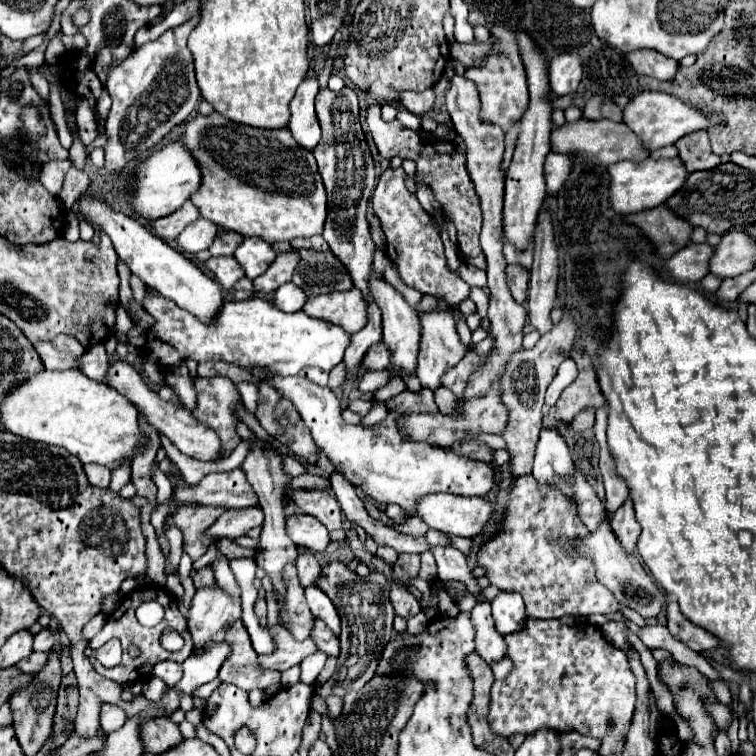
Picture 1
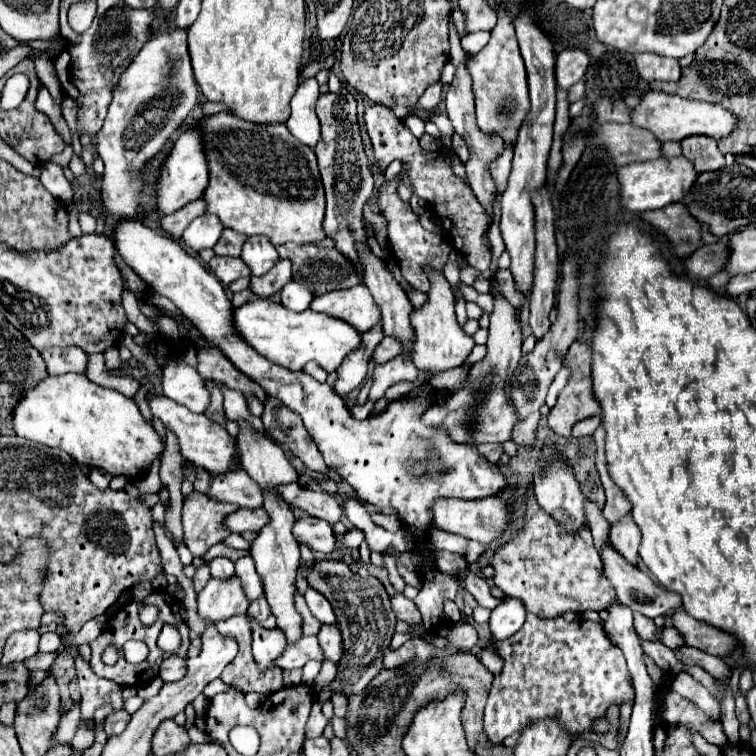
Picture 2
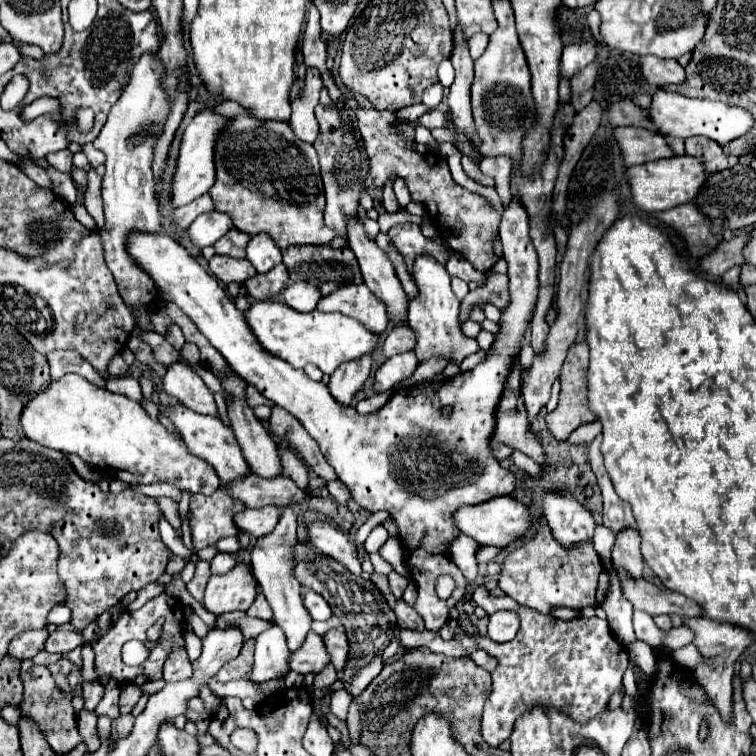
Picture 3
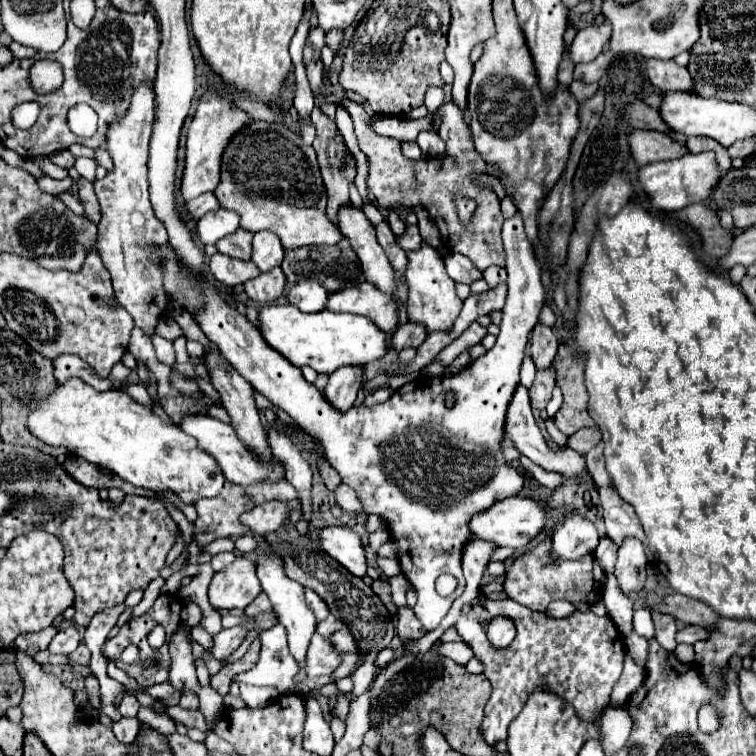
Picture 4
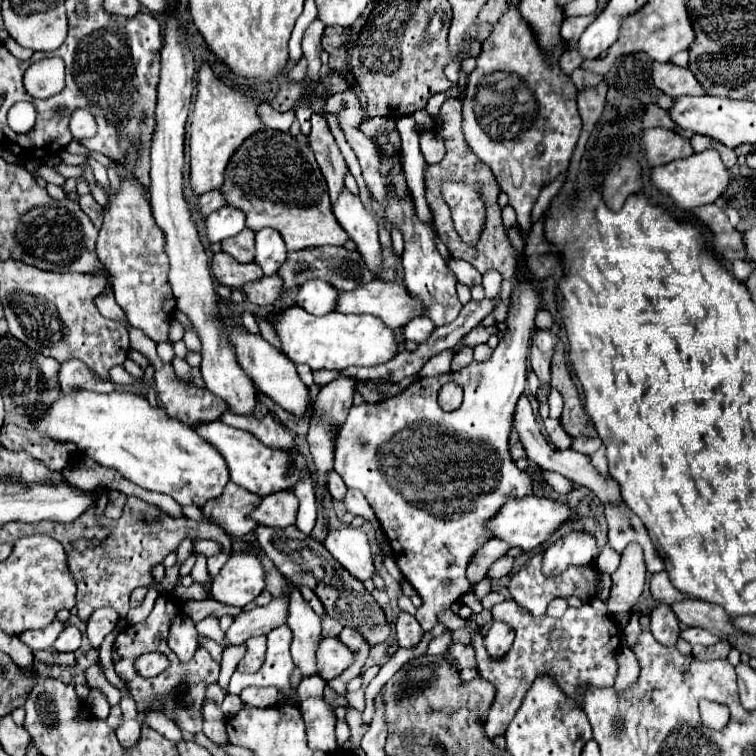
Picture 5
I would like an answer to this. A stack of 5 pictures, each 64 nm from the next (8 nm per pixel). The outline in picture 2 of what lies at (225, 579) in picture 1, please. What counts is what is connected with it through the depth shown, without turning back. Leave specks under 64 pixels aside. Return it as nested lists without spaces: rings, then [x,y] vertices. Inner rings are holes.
[[[214,558],[210,564],[212,578],[230,578],[234,574],[234,562],[228,558]]]

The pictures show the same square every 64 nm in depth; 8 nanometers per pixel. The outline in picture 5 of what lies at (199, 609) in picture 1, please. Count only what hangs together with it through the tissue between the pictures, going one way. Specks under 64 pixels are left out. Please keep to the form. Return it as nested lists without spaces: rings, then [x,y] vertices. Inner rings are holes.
[[[232,552],[220,574],[212,580],[210,596],[222,604],[246,606],[264,588],[264,568],[250,552]]]

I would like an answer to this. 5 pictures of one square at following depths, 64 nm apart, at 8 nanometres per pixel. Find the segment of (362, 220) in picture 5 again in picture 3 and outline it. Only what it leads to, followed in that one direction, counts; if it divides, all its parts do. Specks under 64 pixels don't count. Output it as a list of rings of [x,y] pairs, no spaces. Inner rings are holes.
[[[358,216],[358,220],[352,220],[352,222],[350,222],[350,234],[348,234],[348,236],[350,236],[348,244],[350,244],[352,252],[354,252],[356,258],[358,258],[358,264],[360,264],[360,270],[362,270],[362,276],[364,276],[366,286],[368,286],[380,300],[384,300],[392,324],[396,324],[396,326],[404,324],[404,322],[406,322],[406,310],[408,310],[408,298],[406,298],[406,292],[402,290],[402,284],[400,284],[400,280],[398,280],[396,272],[394,272],[394,266],[392,266],[390,258],[388,258],[386,252],[382,252],[382,250],[376,246],[376,242],[368,236],[368,232],[364,230],[364,222],[362,222],[360,216]]]

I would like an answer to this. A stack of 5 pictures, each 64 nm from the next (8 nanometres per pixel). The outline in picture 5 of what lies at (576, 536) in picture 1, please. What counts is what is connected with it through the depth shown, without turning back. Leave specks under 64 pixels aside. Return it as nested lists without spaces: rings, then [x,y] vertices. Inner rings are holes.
[[[542,552],[536,554],[534,558],[530,558],[530,562],[528,562],[520,572],[514,572],[514,574],[510,576],[510,586],[508,586],[508,592],[512,594],[512,598],[514,598],[522,608],[526,608],[532,616],[544,616],[548,604],[550,604],[554,598],[566,598],[566,596],[570,596],[572,592],[576,592],[576,590],[578,590],[576,584],[590,584],[590,598],[594,598],[596,588],[594,588],[594,568],[592,568],[592,566],[586,566],[586,568],[568,568],[564,574],[560,574],[560,576],[556,576],[556,578],[548,578],[548,576],[542,574],[540,564],[542,564]]]

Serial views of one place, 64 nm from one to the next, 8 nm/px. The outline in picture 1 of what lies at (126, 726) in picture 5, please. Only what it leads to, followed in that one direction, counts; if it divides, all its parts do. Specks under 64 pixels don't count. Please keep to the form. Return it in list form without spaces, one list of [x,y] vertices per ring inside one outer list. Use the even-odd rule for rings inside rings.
[[[108,704],[108,706],[102,706],[102,708],[100,708],[100,724],[102,724],[102,730],[104,730],[106,734],[122,728],[122,724],[124,724],[126,720],[128,720],[126,712],[124,712],[122,708],[118,708],[118,706]]]

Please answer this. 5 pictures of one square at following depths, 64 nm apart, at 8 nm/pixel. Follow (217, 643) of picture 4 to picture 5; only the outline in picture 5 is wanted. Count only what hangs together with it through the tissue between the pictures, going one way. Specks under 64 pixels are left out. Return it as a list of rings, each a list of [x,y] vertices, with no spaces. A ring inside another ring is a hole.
[[[288,594],[272,598],[270,604],[262,608],[254,608],[248,612],[240,612],[234,618],[234,624],[228,628],[226,638],[230,644],[242,644],[250,636],[262,636],[286,622],[286,608],[288,608]]]

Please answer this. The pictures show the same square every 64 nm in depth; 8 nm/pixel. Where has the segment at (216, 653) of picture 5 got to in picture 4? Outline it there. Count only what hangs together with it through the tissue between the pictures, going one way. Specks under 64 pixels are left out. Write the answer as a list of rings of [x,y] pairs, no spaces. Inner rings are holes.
[[[194,626],[194,628],[192,628],[192,638],[194,638],[204,650],[208,650],[208,646],[212,644],[212,636],[210,636],[208,632],[204,632],[200,626]]]

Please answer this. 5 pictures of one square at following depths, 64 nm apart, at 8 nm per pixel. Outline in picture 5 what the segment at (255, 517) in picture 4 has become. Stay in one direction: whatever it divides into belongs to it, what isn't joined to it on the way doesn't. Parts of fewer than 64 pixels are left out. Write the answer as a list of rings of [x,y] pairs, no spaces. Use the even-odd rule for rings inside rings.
[[[278,492],[270,494],[262,500],[262,504],[250,514],[258,524],[286,528],[296,522],[298,498],[294,492]]]

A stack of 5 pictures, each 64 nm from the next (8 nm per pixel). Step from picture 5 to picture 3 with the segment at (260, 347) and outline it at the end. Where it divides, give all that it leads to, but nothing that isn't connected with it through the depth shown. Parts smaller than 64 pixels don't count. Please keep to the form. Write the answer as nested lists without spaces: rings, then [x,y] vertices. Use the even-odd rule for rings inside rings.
[[[514,200],[510,208],[506,208],[502,214],[500,240],[504,248],[504,260],[508,262],[510,304],[502,310],[500,332],[496,336],[494,348],[488,350],[486,358],[474,370],[460,372],[454,378],[400,388],[376,412],[358,414],[354,406],[338,404],[330,396],[328,388],[322,382],[310,380],[304,374],[304,370],[290,368],[290,364],[278,360],[278,356],[270,356],[270,352],[262,352],[262,348],[258,348],[258,342],[254,340],[254,332],[250,332],[250,328],[246,328],[246,320],[242,320],[242,310],[238,310],[236,304],[232,304],[232,300],[220,288],[218,280],[210,276],[196,262],[196,258],[188,254],[188,250],[182,244],[174,242],[174,238],[170,236],[158,236],[158,234],[146,234],[146,232],[132,232],[132,236],[128,238],[128,252],[154,278],[160,298],[166,302],[174,302],[180,310],[184,310],[184,314],[192,318],[198,330],[226,358],[228,366],[240,378],[244,378],[254,388],[258,388],[258,392],[264,398],[268,398],[272,404],[288,410],[306,428],[306,432],[318,442],[328,464],[336,470],[338,478],[348,486],[348,490],[352,492],[352,498],[360,504],[360,508],[368,512],[378,512],[378,510],[390,512],[392,520],[398,526],[400,542],[406,550],[404,562],[418,588],[418,600],[414,604],[414,610],[422,616],[426,630],[430,632],[438,632],[446,624],[450,608],[456,606],[458,600],[462,600],[464,590],[466,590],[466,580],[450,556],[450,544],[452,540],[460,536],[458,528],[454,528],[454,512],[462,506],[482,504],[486,500],[492,500],[494,496],[510,494],[516,488],[516,476],[508,468],[504,468],[498,462],[498,458],[492,454],[490,438],[494,436],[496,408],[504,394],[506,378],[510,376],[510,370],[516,358],[520,356],[522,338],[524,338],[526,328],[530,326],[530,320],[534,316],[534,304],[538,300],[538,256],[534,252],[534,244],[528,234],[528,214],[518,200]],[[444,406],[452,408],[450,414],[442,414]],[[442,574],[448,574],[456,580],[456,590],[452,592],[448,600],[440,600],[434,590],[436,578]]]

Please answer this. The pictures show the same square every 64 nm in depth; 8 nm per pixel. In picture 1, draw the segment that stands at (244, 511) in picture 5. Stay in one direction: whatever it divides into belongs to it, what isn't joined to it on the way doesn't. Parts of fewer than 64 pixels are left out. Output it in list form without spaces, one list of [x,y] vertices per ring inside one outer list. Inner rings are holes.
[[[182,506],[174,516],[170,516],[170,522],[176,524],[182,534],[184,534],[184,552],[192,558],[198,560],[202,554],[206,554],[208,546],[214,540],[214,536],[206,536],[206,528],[218,520],[218,516],[228,510],[228,508],[216,508],[216,506]]]

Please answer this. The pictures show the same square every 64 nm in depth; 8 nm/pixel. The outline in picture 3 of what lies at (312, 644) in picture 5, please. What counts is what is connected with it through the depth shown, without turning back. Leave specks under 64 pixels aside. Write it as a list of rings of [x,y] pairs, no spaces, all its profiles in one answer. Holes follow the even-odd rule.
[[[282,506],[282,516],[280,516],[274,532],[258,538],[256,546],[250,552],[252,572],[262,588],[262,594],[266,596],[266,600],[274,612],[274,622],[284,630],[284,634],[288,638],[290,652],[296,652],[304,644],[304,638],[310,632],[310,622],[312,622],[312,616],[302,602],[302,586],[292,574],[294,572],[294,556],[292,556],[294,544],[296,544],[296,514],[290,508]]]

